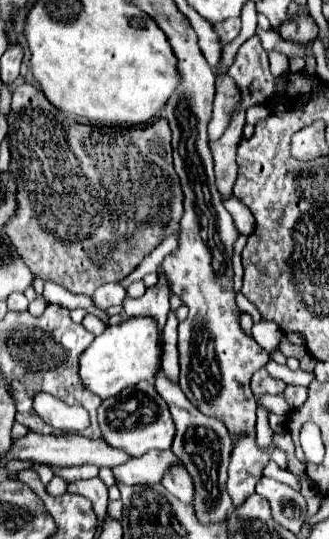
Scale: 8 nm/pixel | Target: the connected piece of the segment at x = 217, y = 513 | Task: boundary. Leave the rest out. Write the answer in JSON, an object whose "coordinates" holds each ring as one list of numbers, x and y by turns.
{"coordinates":[[162,367,156,373,156,381,154,381,156,391,162,395,162,399,168,403,170,407,170,415,172,421,176,425,176,435,172,441,172,451,174,455,182,461,182,465,186,467,186,471,190,473,192,481,194,481,194,513,202,523,220,523,226,519,228,511,232,509,232,499,226,491,226,479,228,479,228,463,230,463,230,451,234,441,230,439,230,433,226,431,224,423,218,423,218,419,210,419,206,415,202,415,188,399,186,395,180,391,178,383,172,383]]}

